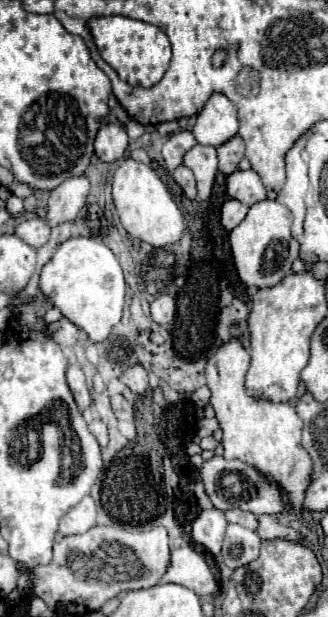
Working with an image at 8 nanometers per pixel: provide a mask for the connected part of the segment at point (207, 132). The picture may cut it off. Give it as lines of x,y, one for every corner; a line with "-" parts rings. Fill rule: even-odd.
212,94
194,124
194,136
198,144
222,146
238,134
236,106
224,94

